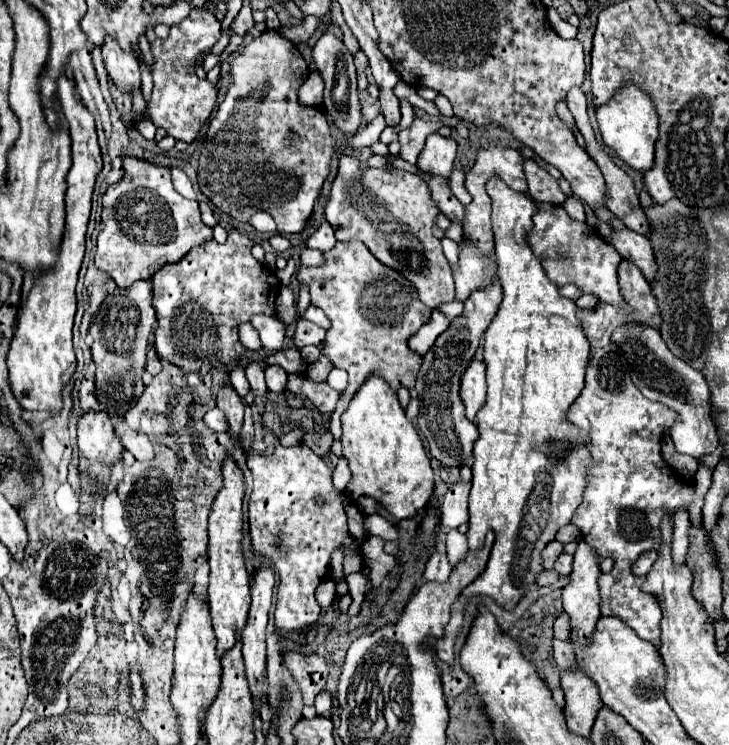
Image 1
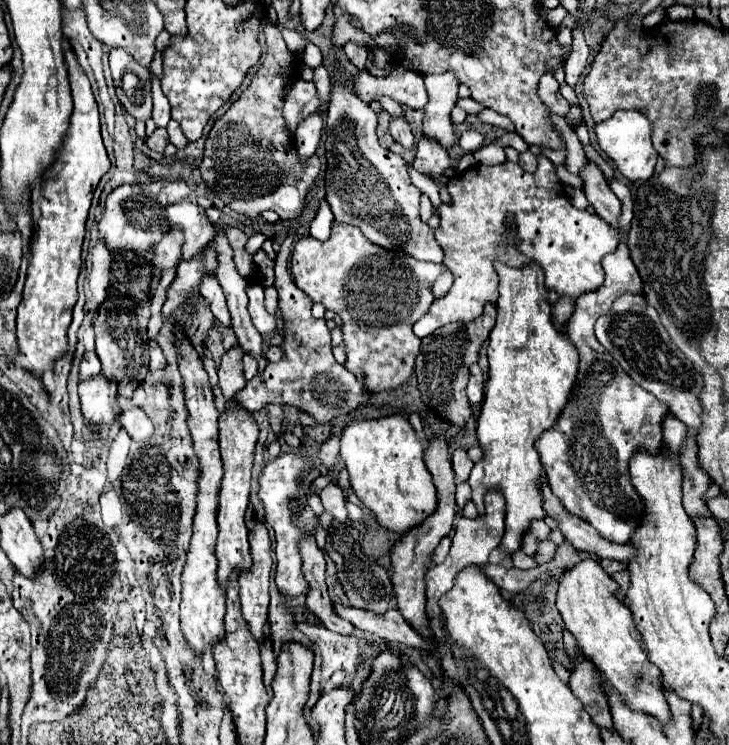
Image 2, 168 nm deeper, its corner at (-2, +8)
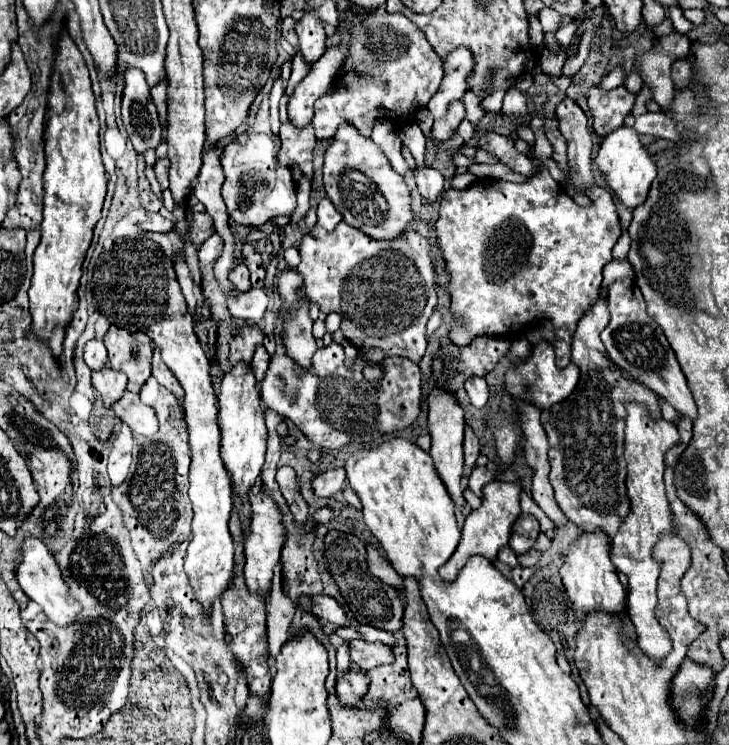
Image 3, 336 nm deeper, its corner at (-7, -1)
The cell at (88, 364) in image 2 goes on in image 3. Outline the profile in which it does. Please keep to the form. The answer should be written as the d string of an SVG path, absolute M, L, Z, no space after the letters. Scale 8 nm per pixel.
M99 339L87 341L87 345L85 345L85 363L93 371L99 369L99 367L105 367L105 363L107 363L107 349L105 349L103 341L99 341Z

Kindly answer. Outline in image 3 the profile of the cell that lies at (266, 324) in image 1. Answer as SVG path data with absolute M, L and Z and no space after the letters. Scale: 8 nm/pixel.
M251 289L251 293L235 293L225 301L229 313L247 323L261 323L267 309L267 295L263 289Z

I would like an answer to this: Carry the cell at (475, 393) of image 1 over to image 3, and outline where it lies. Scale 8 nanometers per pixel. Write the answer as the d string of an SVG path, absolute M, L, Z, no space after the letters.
M469 377L465 381L465 391L467 391L473 407L485 407L485 403L489 399L489 389L487 389L487 383L483 377Z

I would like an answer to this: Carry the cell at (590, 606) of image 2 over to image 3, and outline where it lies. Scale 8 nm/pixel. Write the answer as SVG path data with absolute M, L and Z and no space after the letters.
M603 529L599 531L581 531L571 549L563 555L563 565L559 569L567 595L573 603L577 617L585 617L589 611L603 609L607 613L617 613L625 609L625 589L617 579L617 569L611 563L609 553L611 541Z

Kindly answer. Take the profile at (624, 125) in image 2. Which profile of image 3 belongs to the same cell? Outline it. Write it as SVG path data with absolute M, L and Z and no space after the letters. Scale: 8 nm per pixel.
M619 127L613 133L609 133L599 147L599 153L595 157L595 165L599 167L607 187L621 201L621 205L625 205L627 209L635 209L635 207L645 203L651 181L657 175L657 167L651 161L651 155L645 151L643 143L639 141L639 135L635 135L635 129Z

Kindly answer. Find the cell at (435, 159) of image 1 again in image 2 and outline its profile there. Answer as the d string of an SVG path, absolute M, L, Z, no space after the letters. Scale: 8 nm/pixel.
M428 74L424 82L430 96L424 108L424 136L448 150L456 142L450 110L458 100L458 82L454 74Z

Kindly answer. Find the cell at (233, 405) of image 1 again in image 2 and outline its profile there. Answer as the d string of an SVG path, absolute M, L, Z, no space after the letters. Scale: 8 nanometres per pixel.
M238 346L222 356L218 378L220 378L220 388L224 396L236 396L242 390L242 386L246 386L246 380L242 374L242 356L244 354L238 350Z

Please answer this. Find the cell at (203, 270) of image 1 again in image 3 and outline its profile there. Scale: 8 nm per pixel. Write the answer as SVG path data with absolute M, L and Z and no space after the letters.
M238 264L235 266L235 269L231 269L231 283L235 283L235 287L239 291L249 291L251 289L250 283L250 273L247 267L243 264Z

